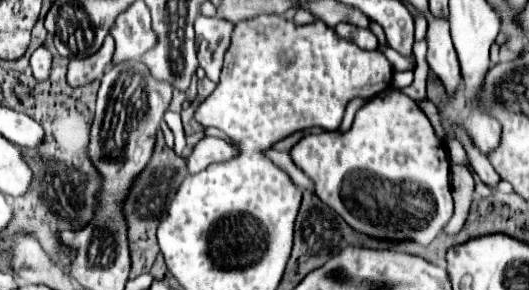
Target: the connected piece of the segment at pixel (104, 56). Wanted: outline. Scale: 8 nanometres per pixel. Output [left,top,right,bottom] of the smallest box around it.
[68,34,114,86]

